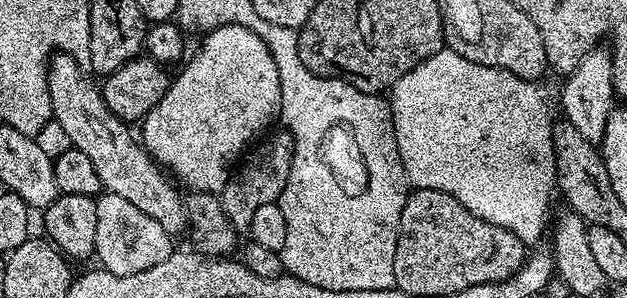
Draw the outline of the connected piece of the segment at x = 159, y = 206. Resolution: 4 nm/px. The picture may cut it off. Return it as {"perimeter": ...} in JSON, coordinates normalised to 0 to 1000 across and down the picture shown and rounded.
{"perimeter":[[[97,181],[96,205],[85,201],[77,238],[77,302],[83,346],[83,389],[88,416],[96,416],[99,443],[108,456],[107,483],[131,507],[150,567],[156,574],[161,624],[195,668],[207,668],[217,695],[233,708],[270,789],[282,789],[297,768],[297,688],[287,678],[282,641],[265,607],[257,564],[222,470],[211,473],[204,450],[206,423],[177,379],[166,342],[161,289],[145,272],[139,242],[132,245],[129,208],[108,181]]]}

